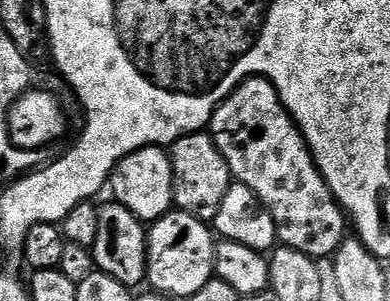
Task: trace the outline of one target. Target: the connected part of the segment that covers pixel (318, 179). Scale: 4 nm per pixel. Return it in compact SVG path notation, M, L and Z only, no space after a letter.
M264 77L245 80L218 107L213 115L212 126L222 127L229 134L230 141L237 146L237 156L232 156L231 159L232 166L236 168L236 178L245 186L250 187L253 194L265 204L277 225L280 242L286 247L316 259L334 256L347 238L347 232L345 232L347 216L342 211L337 198L334 197L329 182L317 168L317 162L313 160L313 152L309 150L305 136L286 107L276 84Z

